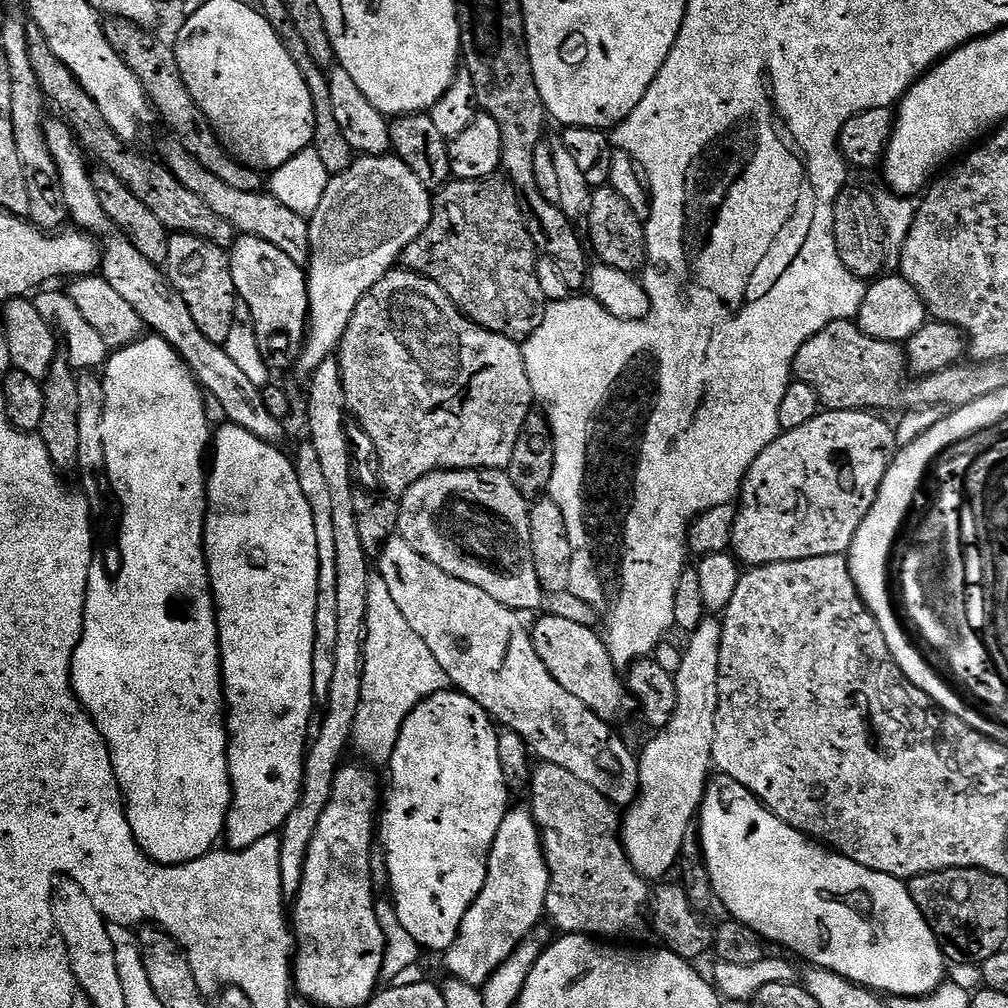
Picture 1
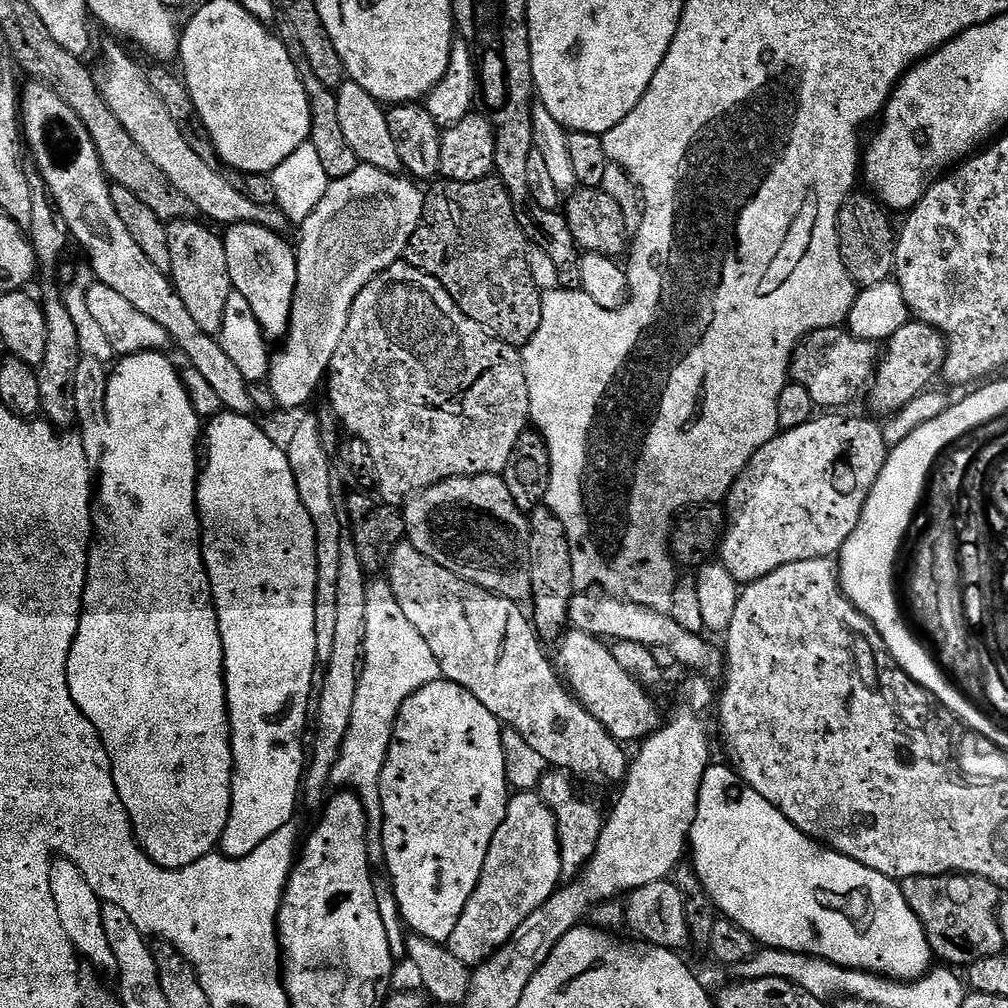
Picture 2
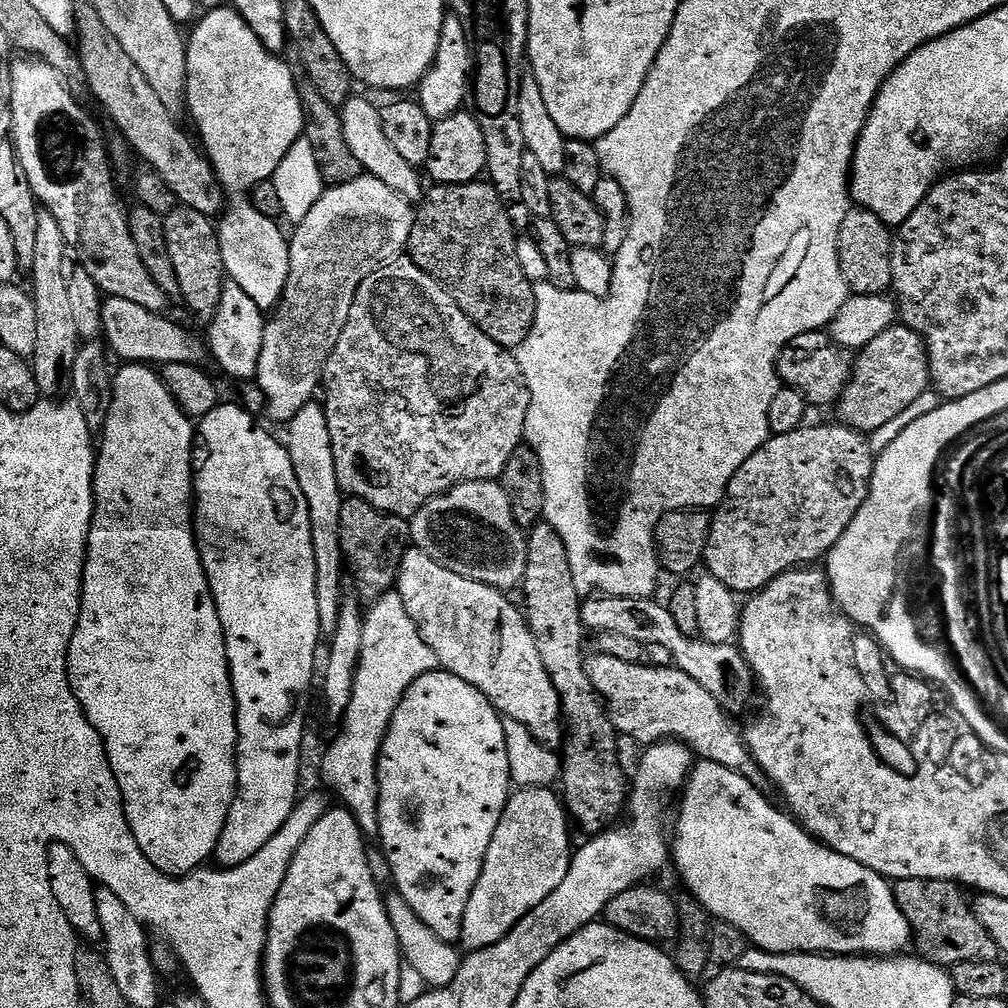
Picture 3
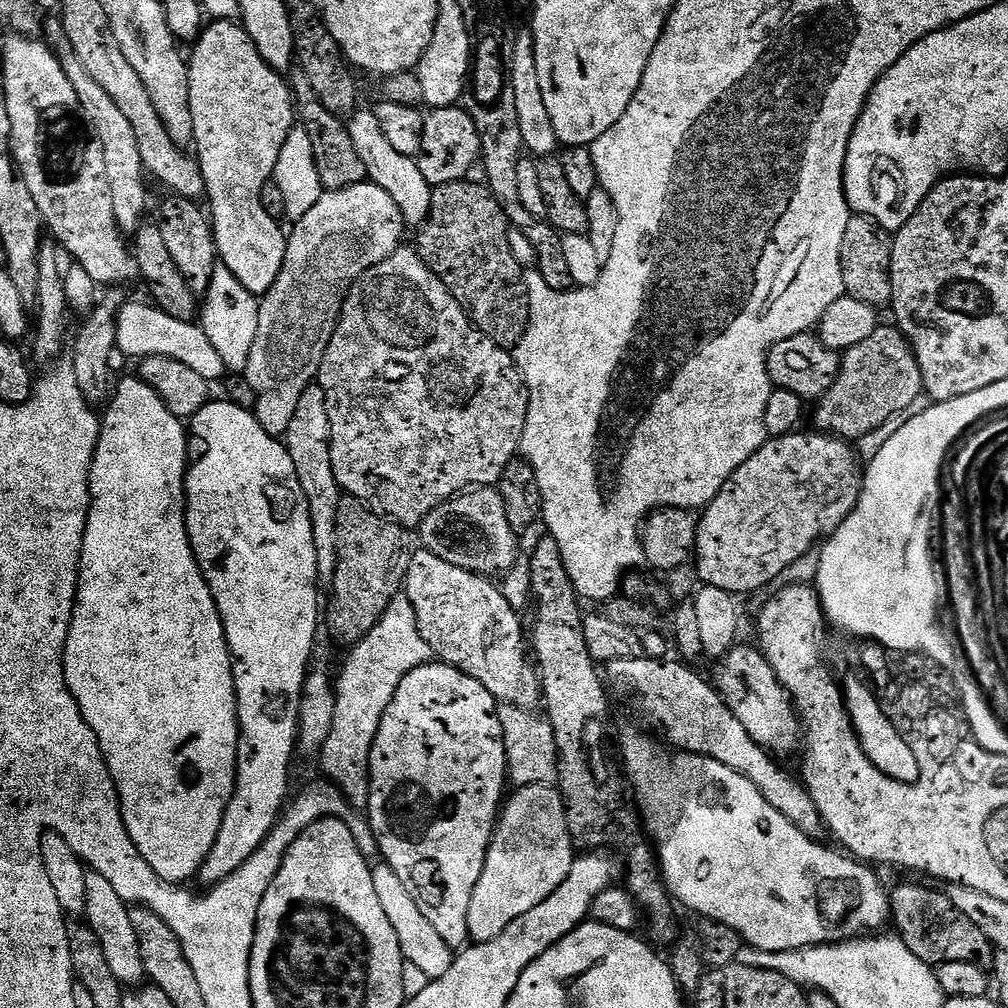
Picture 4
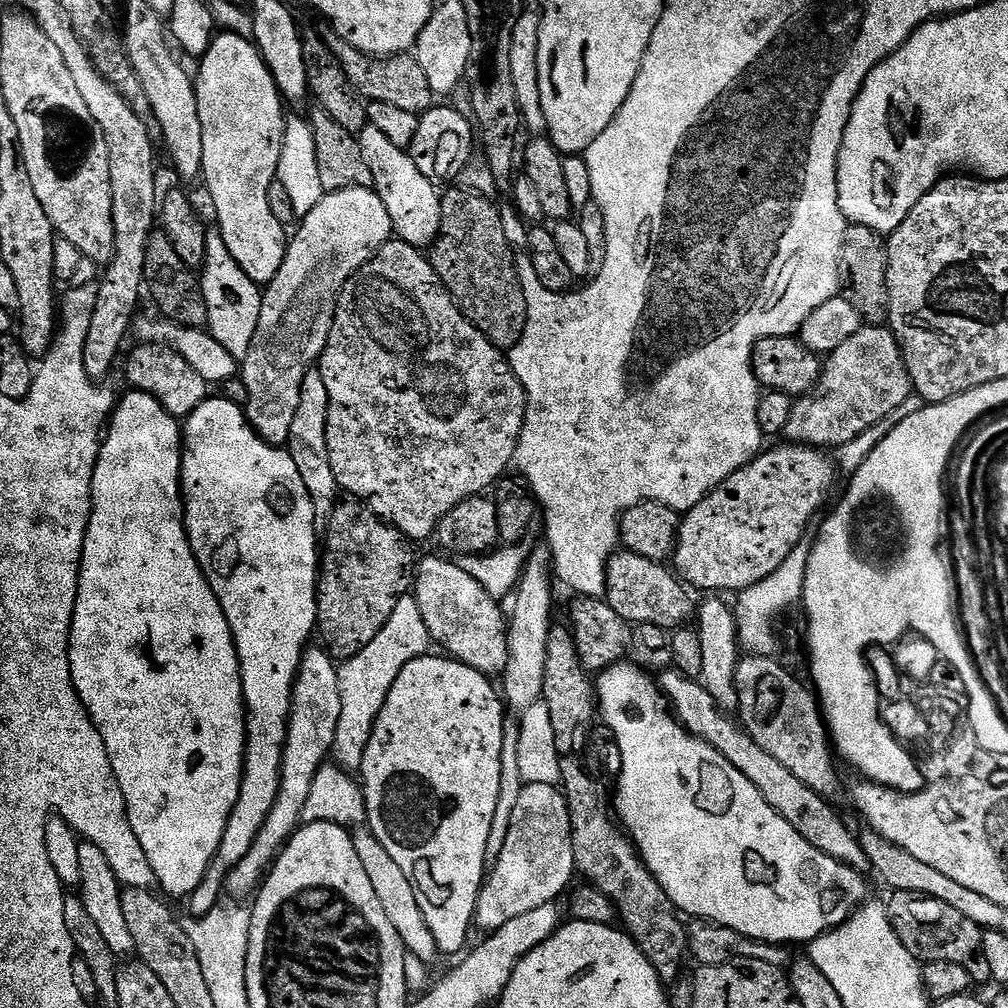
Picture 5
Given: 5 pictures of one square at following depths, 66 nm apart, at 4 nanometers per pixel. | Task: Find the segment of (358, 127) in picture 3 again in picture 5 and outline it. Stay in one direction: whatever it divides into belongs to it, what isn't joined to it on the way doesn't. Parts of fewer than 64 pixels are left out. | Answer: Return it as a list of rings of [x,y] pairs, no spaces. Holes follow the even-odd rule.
[[[367,124],[358,133],[358,139],[362,146],[362,158],[366,158],[366,166],[370,166],[372,188],[380,195],[390,214],[393,233],[410,246],[427,249],[440,232],[441,193],[436,192],[437,185],[426,178],[418,166],[414,166],[405,149],[394,146],[394,142],[388,141],[374,125]]]

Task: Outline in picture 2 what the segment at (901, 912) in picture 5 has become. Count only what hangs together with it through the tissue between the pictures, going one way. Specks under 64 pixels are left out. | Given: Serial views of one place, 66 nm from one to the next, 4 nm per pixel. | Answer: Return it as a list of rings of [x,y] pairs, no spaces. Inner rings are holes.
[[[945,874],[911,876],[899,881],[899,886],[906,902],[910,902],[910,910],[914,910],[922,922],[932,955],[937,961],[948,966],[967,966],[1005,951],[1006,937],[998,915],[1002,889],[994,882],[981,876]]]

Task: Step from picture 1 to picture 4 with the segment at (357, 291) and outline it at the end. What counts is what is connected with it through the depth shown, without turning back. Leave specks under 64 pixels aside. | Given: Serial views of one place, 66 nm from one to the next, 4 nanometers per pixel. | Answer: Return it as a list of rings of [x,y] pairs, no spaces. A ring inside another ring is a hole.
[[[371,182],[337,192],[325,191],[314,210],[295,221],[291,227],[292,232],[290,228],[286,236],[288,245],[282,270],[274,286],[270,286],[265,296],[259,297],[258,334],[250,350],[250,362],[243,371],[243,376],[248,379],[256,395],[255,414],[262,430],[277,438],[284,437],[294,418],[294,410],[298,410],[302,394],[319,377],[322,358],[326,358],[330,338],[334,338],[334,330],[340,321],[349,290],[362,273],[390,258],[390,254],[401,247],[403,240],[400,239],[406,231],[404,216],[395,205],[394,198]]]

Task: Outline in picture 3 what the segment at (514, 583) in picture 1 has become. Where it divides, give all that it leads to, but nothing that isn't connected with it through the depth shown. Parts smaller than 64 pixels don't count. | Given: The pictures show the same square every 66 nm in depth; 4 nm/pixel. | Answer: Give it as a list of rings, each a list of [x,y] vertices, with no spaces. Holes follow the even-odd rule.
[[[494,480],[464,482],[430,498],[410,517],[410,540],[434,562],[491,588],[519,589],[524,583],[528,538],[510,510],[506,490]]]

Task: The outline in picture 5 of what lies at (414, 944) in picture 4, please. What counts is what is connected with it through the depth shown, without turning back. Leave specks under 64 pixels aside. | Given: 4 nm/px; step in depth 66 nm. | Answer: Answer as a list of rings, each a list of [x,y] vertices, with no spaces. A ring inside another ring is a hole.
[[[364,826],[352,832],[354,850],[358,850],[358,858],[362,858],[362,866],[366,870],[370,882],[374,886],[374,894],[378,894],[378,902],[382,902],[382,910],[386,910],[386,918],[390,918],[394,930],[398,930],[398,938],[402,938],[404,951],[413,961],[421,960],[424,964],[432,964],[436,956],[441,955],[438,942],[434,942],[434,934],[430,926],[426,926],[426,918],[422,918],[422,906],[418,906],[418,898],[410,878],[402,874],[398,862],[386,854],[386,846],[374,838],[374,834]]]

